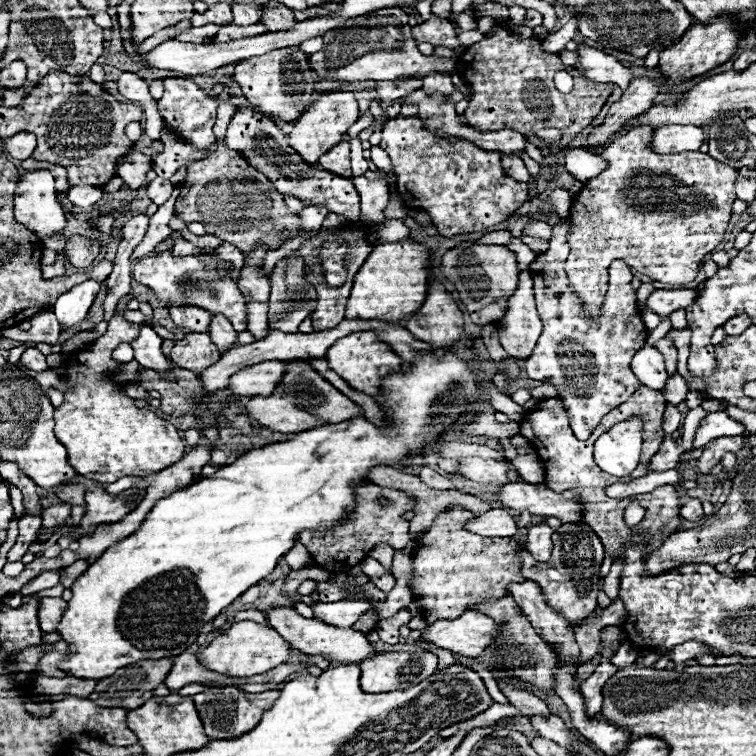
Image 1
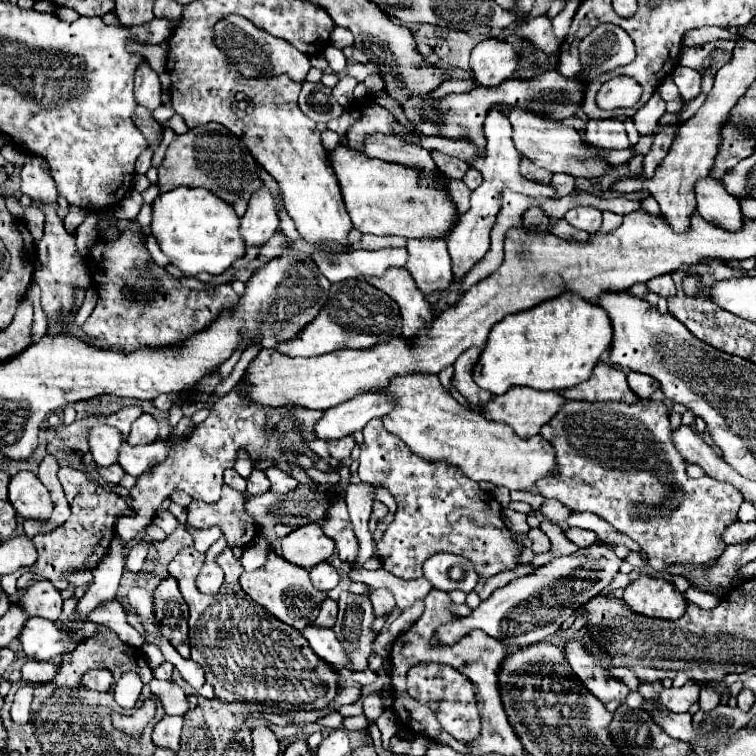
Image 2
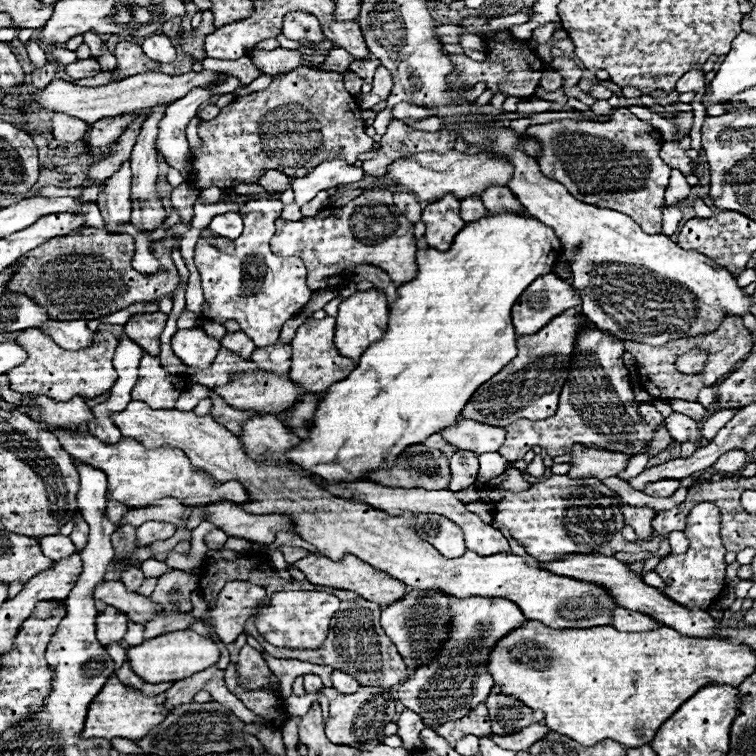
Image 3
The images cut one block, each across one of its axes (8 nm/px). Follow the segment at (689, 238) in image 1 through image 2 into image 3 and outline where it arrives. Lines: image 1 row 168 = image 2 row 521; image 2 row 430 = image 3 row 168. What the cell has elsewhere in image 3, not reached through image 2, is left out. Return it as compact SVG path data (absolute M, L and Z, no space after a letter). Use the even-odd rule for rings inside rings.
M618 108L612 114L610 122L586 122L586 120L558 120L550 124L538 124L530 126L526 134L536 136L536 140L542 144L542 158L540 168L544 176L564 184L572 196L576 196L580 202L588 202L600 208L620 210L622 214L628 214L646 234L660 234L662 228L662 208L664 204L664 190L668 186L668 178L672 168L660 158L660 148L664 144L662 134L652 128L648 122L638 120L634 114L630 114L628 108Z

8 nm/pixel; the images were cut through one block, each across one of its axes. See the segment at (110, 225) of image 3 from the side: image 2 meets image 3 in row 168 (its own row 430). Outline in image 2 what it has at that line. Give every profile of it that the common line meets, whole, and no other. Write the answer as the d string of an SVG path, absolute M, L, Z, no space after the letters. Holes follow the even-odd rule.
M128 406L128 408L122 408L120 412L116 412L116 414L108 416L108 418L106 418L106 424L110 424L110 426L118 428L118 430L120 430L120 434L122 434L122 438L126 440L126 438L128 438L128 434L130 434L130 426L132 426L132 422L134 422L140 414L142 414L142 410L140 410L140 408Z

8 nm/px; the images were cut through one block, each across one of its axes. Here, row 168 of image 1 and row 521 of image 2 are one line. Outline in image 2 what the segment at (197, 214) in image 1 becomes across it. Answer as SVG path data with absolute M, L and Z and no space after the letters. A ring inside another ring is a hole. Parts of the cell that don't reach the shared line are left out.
M222 486L222 498L214 504L192 500L186 508L188 524L194 528L218 526L228 540L228 546L248 546L256 536L256 524L244 510L244 494Z

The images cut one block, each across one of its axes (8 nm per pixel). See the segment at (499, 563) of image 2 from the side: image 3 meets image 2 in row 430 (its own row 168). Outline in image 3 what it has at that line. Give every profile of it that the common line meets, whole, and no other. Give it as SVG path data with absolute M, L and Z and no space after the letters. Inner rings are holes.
M392 120L388 132L380 140L378 154L372 160L366 160L362 168L370 176L384 176L390 164L394 164L398 158L404 158L408 154L418 154L428 150L444 153L452 150L458 136L456 132L458 132L456 128L424 132L424 130L414 130L398 120Z

